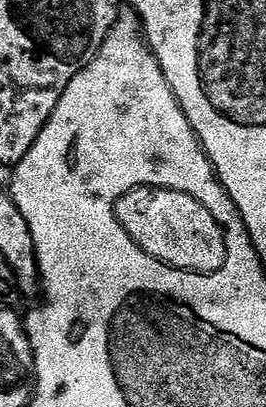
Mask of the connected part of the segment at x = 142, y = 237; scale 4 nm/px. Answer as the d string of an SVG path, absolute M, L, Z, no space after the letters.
M164 190L128 192L124 195L124 199L119 201L118 219L120 225L132 234L134 246L145 250L164 247L196 248L198 255L208 256L207 271L217 272L226 256L224 244L228 227L226 227L223 215L210 214L204 204L181 202L168 206L167 202L167 191Z

